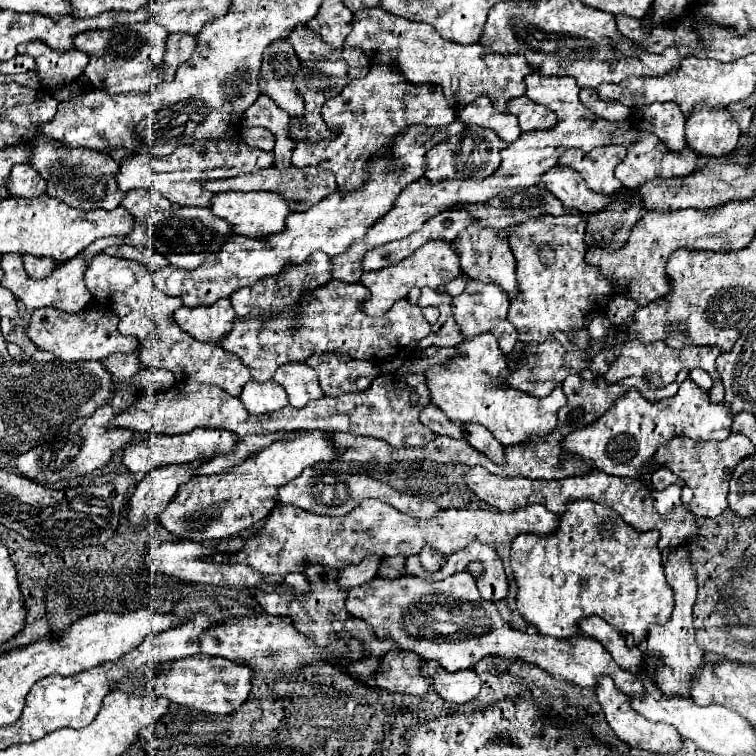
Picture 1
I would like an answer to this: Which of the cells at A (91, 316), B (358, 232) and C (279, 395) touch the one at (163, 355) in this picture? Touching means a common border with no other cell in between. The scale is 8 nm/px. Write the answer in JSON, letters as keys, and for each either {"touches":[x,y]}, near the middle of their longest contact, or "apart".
{"A":{"touches":[126,335]},"B":{"touches":[165,292]},"C":{"touches":[243,387]}}

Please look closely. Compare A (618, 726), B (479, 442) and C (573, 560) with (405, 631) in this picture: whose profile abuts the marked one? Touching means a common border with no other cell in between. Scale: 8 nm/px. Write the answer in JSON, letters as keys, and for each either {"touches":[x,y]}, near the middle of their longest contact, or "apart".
{"A":{"touches":[613,682]},"B":"apart","C":{"touches":[556,636]}}

